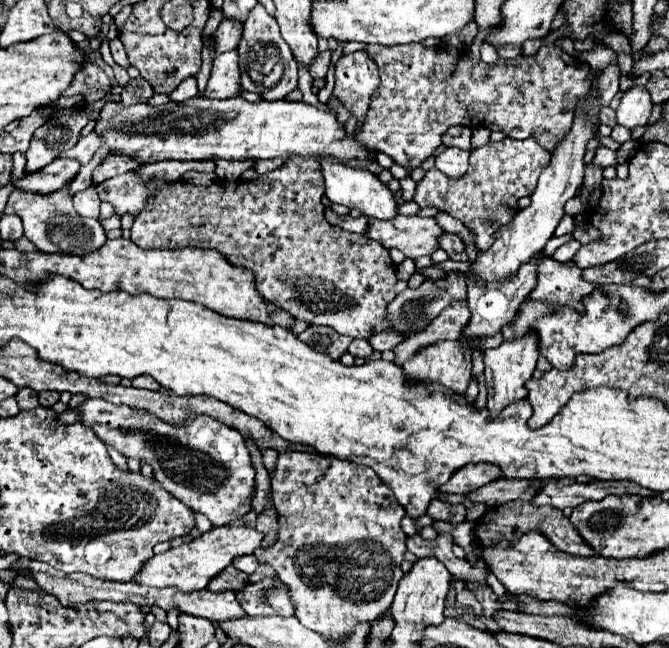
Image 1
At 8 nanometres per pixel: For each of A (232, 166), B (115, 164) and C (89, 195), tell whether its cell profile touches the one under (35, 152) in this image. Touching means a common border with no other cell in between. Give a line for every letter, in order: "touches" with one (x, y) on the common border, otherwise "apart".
A: apart
B: apart
C: apart

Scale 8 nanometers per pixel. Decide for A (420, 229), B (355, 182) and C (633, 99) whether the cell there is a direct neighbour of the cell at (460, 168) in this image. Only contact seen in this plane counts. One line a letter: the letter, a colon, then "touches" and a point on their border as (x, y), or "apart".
A: apart
B: apart
C: apart

